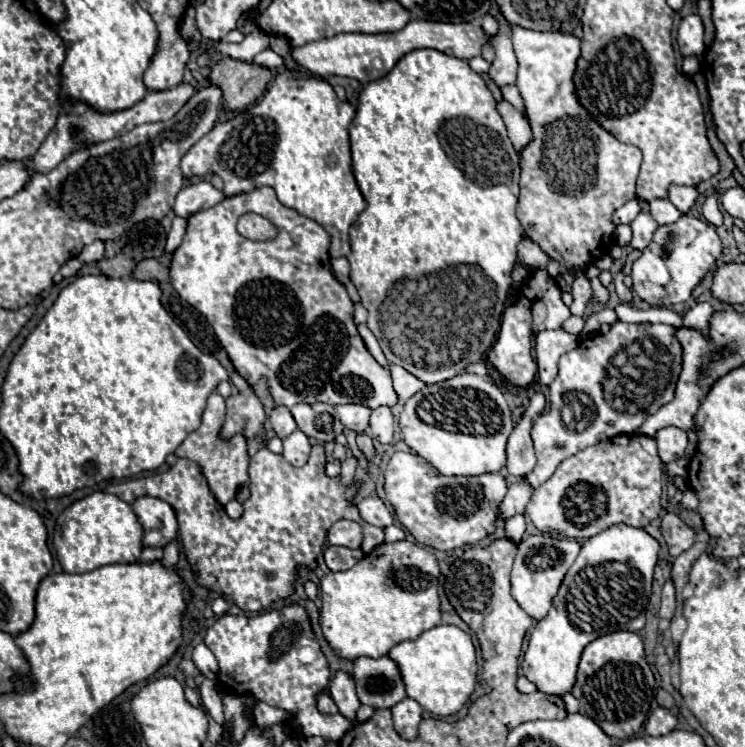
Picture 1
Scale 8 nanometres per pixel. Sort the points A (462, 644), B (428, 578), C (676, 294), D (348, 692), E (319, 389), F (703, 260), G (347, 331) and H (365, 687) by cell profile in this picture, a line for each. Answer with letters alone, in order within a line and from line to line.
A
B
C F
D
E G
H

